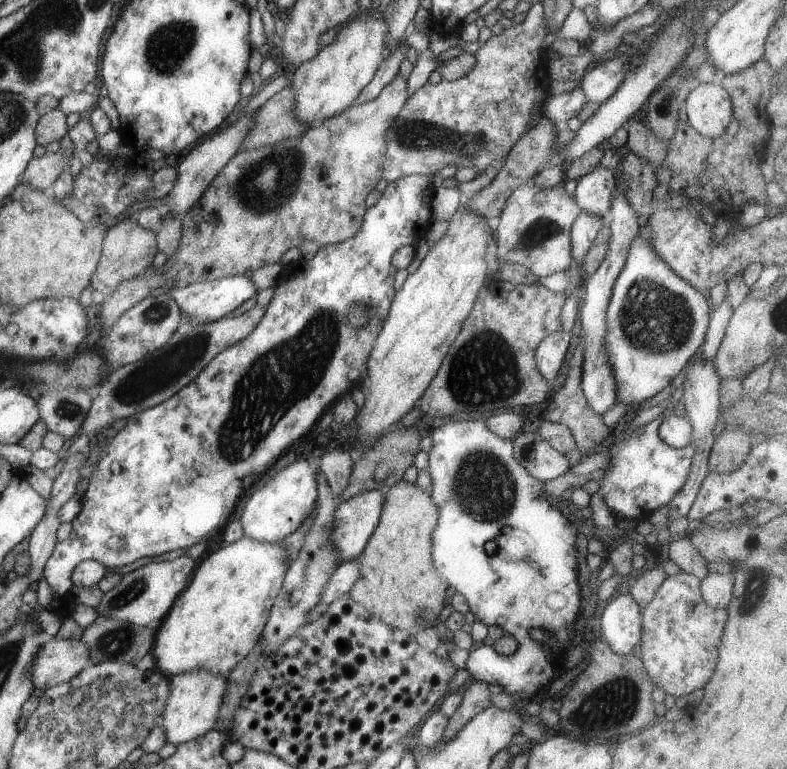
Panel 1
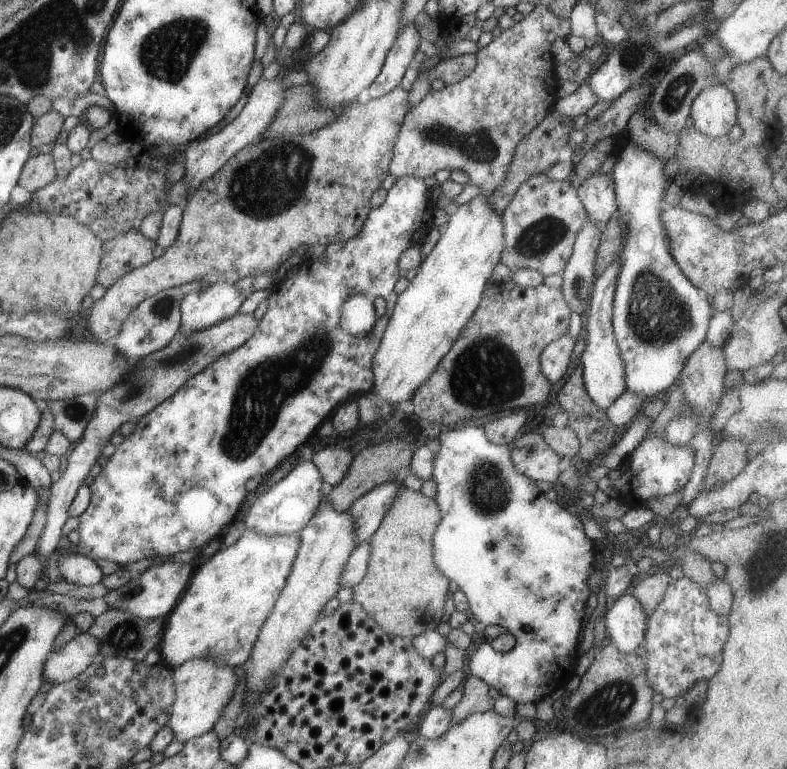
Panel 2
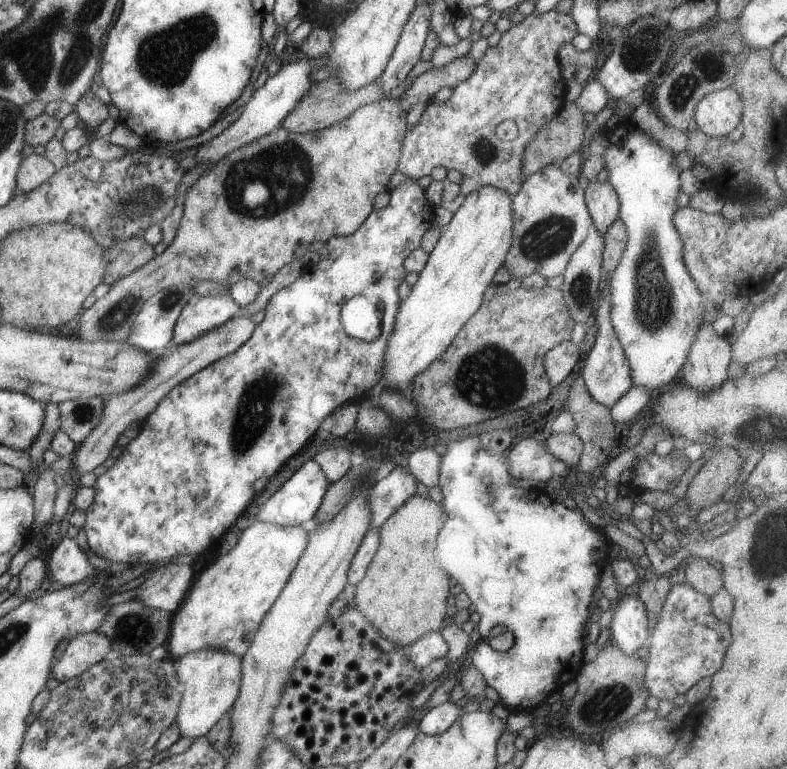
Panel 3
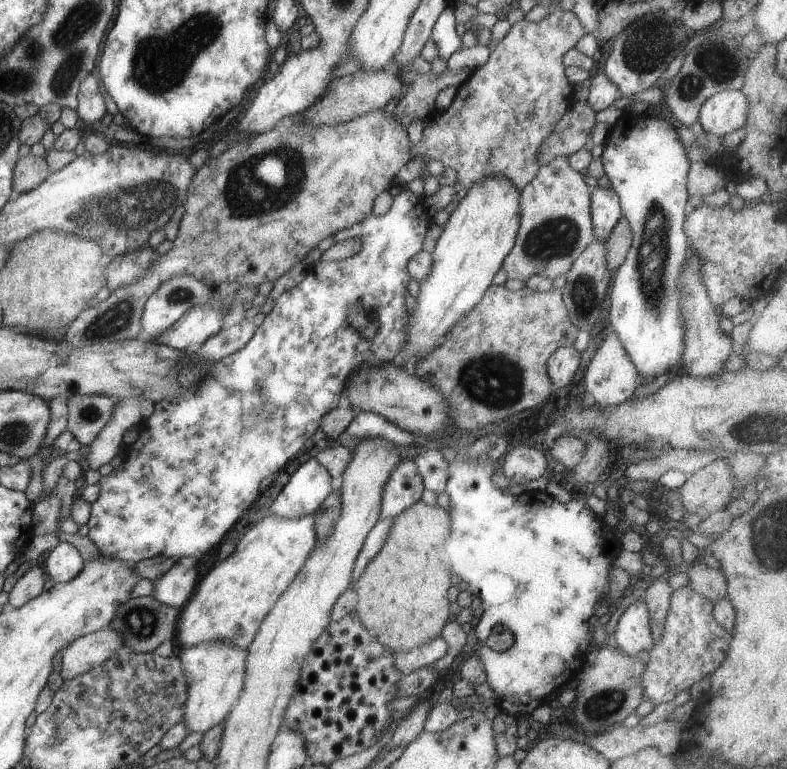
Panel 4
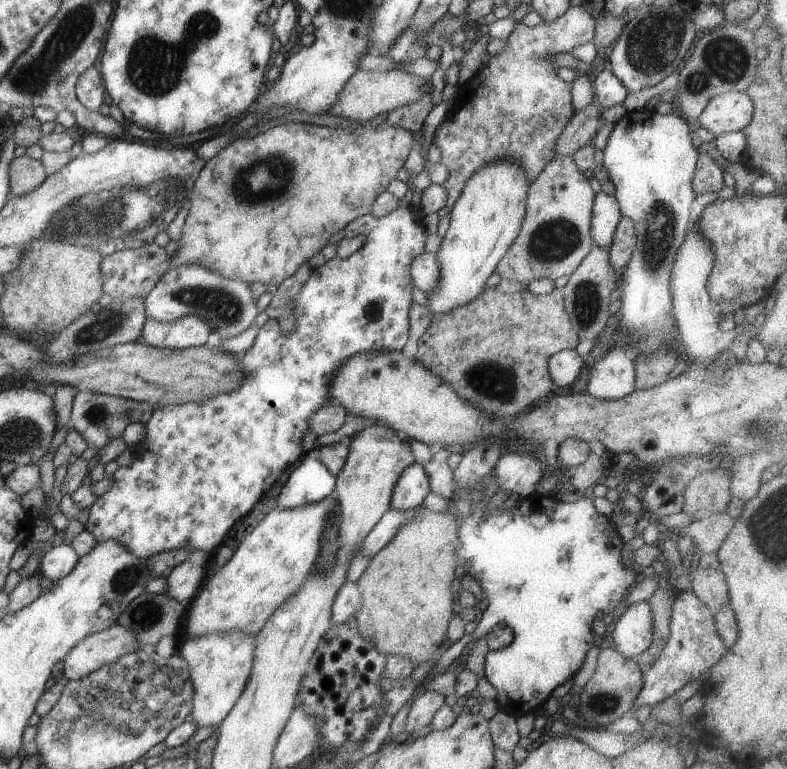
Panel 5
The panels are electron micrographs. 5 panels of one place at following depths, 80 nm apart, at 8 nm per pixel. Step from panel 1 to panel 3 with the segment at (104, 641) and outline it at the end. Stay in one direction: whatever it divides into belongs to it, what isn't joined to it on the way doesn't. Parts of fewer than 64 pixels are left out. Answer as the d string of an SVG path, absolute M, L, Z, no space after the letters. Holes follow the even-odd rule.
M132 599L109 608L103 625L98 632L112 640L113 650L123 655L149 655L156 646L165 645L170 634L170 620L174 613L149 607L143 600Z

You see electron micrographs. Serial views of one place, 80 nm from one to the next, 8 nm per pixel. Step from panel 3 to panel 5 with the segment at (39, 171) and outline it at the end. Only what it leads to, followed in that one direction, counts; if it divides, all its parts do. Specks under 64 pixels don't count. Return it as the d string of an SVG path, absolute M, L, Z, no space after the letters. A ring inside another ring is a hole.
M28 155L14 157L9 170L10 192L15 197L32 192L46 177L42 161L32 159Z

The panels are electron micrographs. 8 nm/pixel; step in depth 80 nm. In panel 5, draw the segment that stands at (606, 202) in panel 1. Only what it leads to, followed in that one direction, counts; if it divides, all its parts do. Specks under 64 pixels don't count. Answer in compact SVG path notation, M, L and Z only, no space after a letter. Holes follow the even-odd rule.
M600 191L595 195L590 234L594 246L608 248L623 214L617 198Z

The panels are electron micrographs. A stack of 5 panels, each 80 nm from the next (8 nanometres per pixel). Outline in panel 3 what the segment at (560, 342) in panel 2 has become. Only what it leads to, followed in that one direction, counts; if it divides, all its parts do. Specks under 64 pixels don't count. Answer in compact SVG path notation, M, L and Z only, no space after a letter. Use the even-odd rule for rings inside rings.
M568 341L551 348L546 353L543 363L550 385L555 387L566 380L566 377L574 370L574 366L580 358L579 349L578 345Z

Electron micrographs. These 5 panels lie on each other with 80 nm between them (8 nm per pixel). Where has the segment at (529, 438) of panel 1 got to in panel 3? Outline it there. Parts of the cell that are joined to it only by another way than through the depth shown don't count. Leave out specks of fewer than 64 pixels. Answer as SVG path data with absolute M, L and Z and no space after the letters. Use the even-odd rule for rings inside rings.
M530 437L510 447L505 459L511 477L538 480L538 482L554 478L552 464L556 459L548 452L544 443L532 440Z

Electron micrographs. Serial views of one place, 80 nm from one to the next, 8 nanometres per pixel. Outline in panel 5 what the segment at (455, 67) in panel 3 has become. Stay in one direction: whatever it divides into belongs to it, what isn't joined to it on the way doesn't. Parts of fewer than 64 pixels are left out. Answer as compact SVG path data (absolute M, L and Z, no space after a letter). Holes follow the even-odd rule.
M431 84L431 90L427 91L421 99L389 112L385 124L410 131L414 135L420 134L424 120L426 120L426 116L428 116L433 107L431 102L432 90L433 86Z

